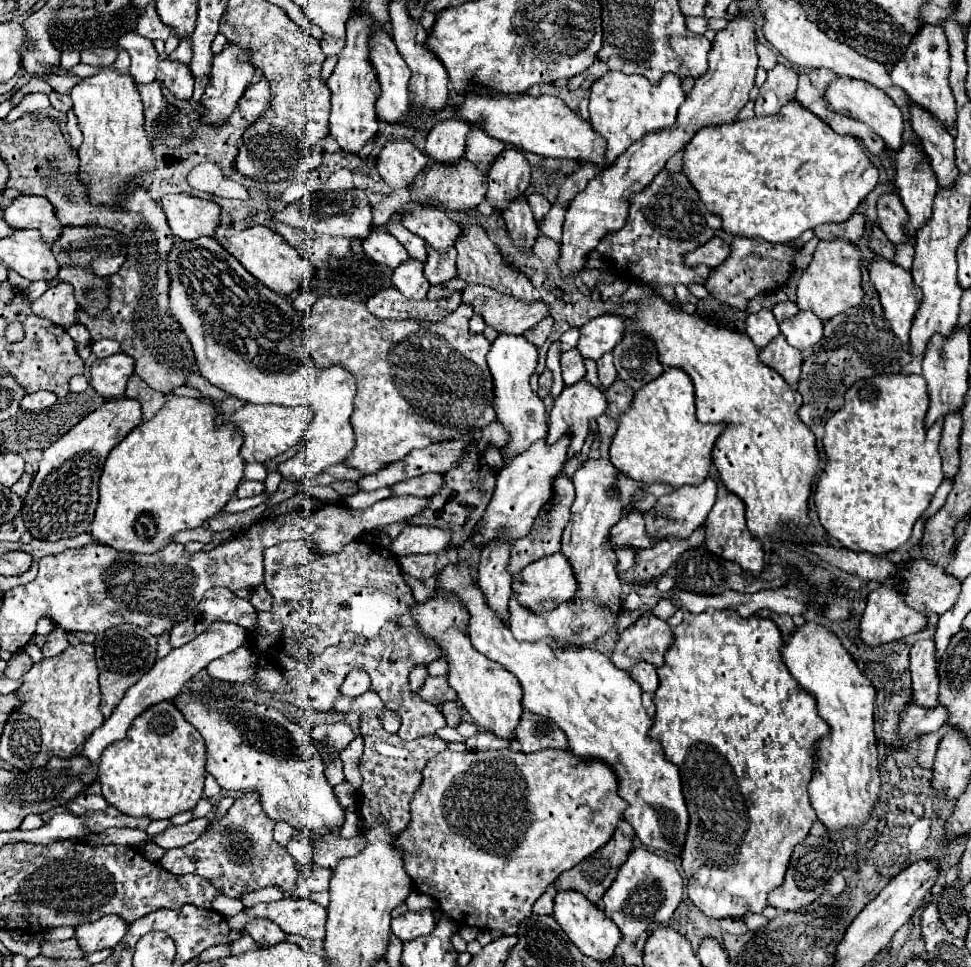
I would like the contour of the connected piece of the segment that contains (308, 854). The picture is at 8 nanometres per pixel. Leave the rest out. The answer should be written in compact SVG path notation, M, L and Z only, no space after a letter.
M302 838L302 840L290 840L286 844L288 852L294 856L298 870L302 870L304 866L308 866L312 862L314 856L314 842L312 838Z

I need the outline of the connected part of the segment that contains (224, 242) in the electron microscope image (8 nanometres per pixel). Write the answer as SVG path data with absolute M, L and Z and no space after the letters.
M228 226L216 230L218 244L228 250L256 280L260 280L264 286L268 286L272 292L290 296L294 290L302 290L306 284L310 284L314 268L312 264L298 254L296 248L288 246L280 234L266 226L250 226L250 228L238 228L238 226Z

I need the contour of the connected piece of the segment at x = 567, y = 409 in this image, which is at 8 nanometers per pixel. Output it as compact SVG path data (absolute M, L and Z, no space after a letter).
M586 380L578 382L576 386L566 386L562 390L562 394L556 398L554 408L550 412L550 432L548 432L548 446L552 446L554 442L558 442L564 434L570 434L570 446L568 446L568 458L574 458L580 454L584 438L588 434L588 426L594 418L598 418L600 414L604 414L606 410L606 398L604 392L590 386Z

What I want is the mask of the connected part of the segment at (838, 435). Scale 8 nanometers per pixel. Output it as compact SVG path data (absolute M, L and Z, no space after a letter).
M886 374L858 380L846 390L844 400L844 406L832 414L824 426L822 444L826 452L826 464L818 476L814 504L824 530L844 548L854 552L870 552L876 556L888 554L910 538L914 522L930 506L932 494L944 480L938 454L944 422L936 422L936 426L928 430L924 426L928 392L926 380L922 376Z

